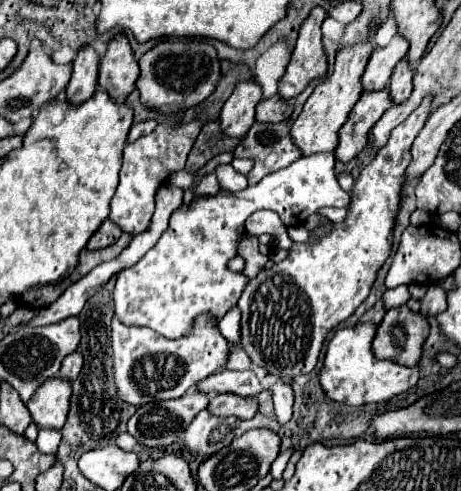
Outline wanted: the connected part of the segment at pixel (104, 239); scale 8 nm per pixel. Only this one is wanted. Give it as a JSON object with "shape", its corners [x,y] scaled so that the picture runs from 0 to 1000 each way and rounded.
{"shape":[[[230,446],[230,450],[217,458],[217,466],[195,483],[195,491],[191,491],[187,503],[191,503],[191,507],[234,503],[234,499],[243,499],[260,479],[265,479],[265,470],[256,466],[256,458],[243,458],[239,446]]]}

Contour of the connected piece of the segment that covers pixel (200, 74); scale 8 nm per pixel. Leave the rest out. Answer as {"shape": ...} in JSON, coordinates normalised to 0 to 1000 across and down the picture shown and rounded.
{"shape":[[[347,84],[304,116],[304,157],[295,177],[304,206],[351,230],[386,230],[438,210],[473,173],[477,128],[469,100],[451,84]]]}

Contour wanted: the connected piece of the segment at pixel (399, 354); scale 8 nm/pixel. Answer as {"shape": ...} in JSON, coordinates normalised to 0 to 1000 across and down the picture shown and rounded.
{"shape":[[[881,621],[842,629],[807,699],[811,723],[820,731],[894,747],[911,735],[911,715],[928,686],[928,670],[928,650],[889,633]]]}

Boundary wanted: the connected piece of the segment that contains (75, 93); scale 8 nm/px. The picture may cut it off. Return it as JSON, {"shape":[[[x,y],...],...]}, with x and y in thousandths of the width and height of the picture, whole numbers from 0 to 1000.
{"shape":[[[195,92],[169,100],[169,112],[156,124],[156,157],[143,173],[143,202],[152,210],[169,214],[200,198],[200,189],[208,185],[213,128],[217,128],[217,112]]]}

